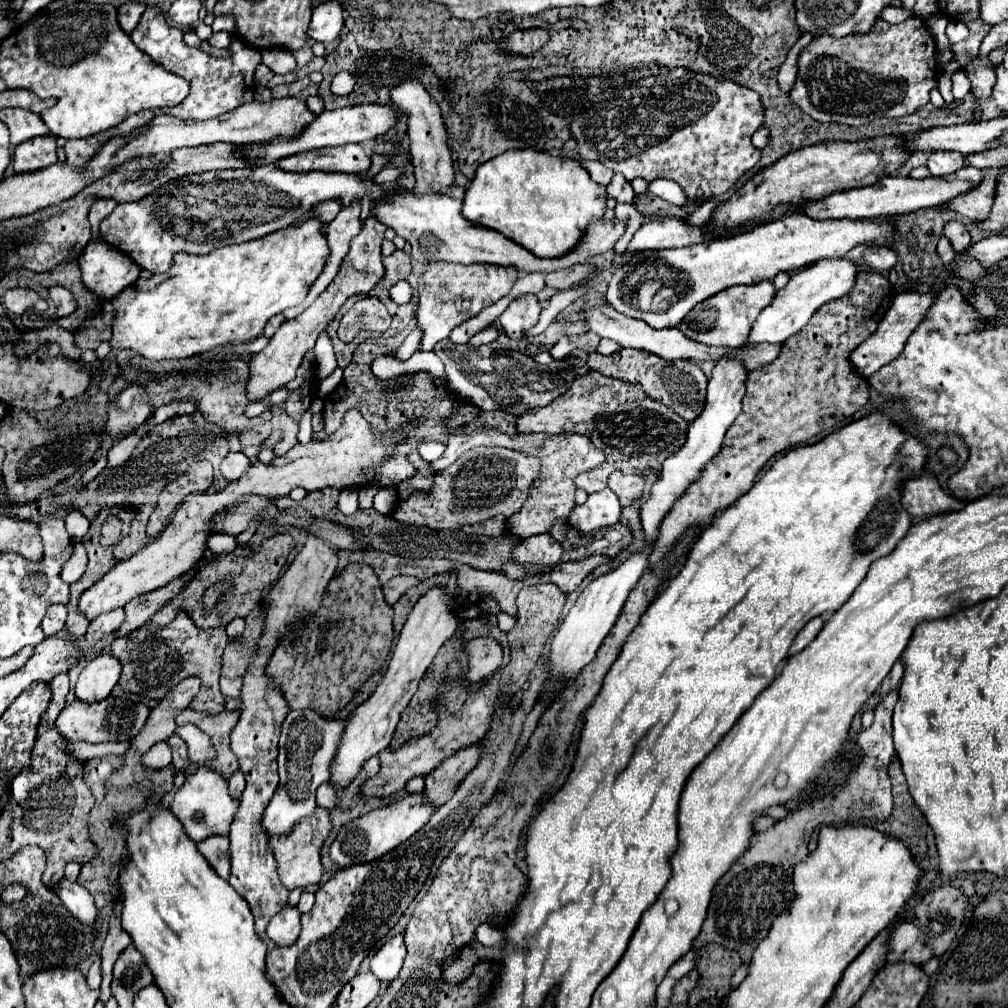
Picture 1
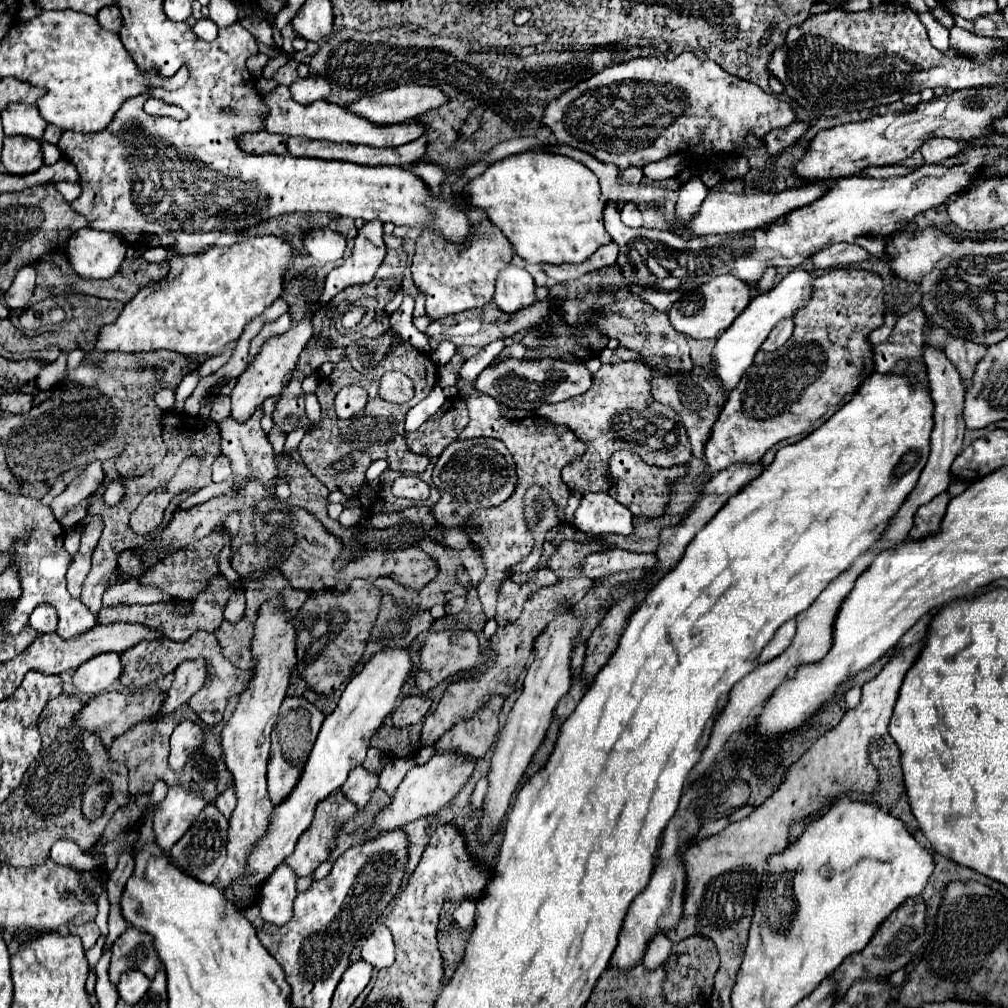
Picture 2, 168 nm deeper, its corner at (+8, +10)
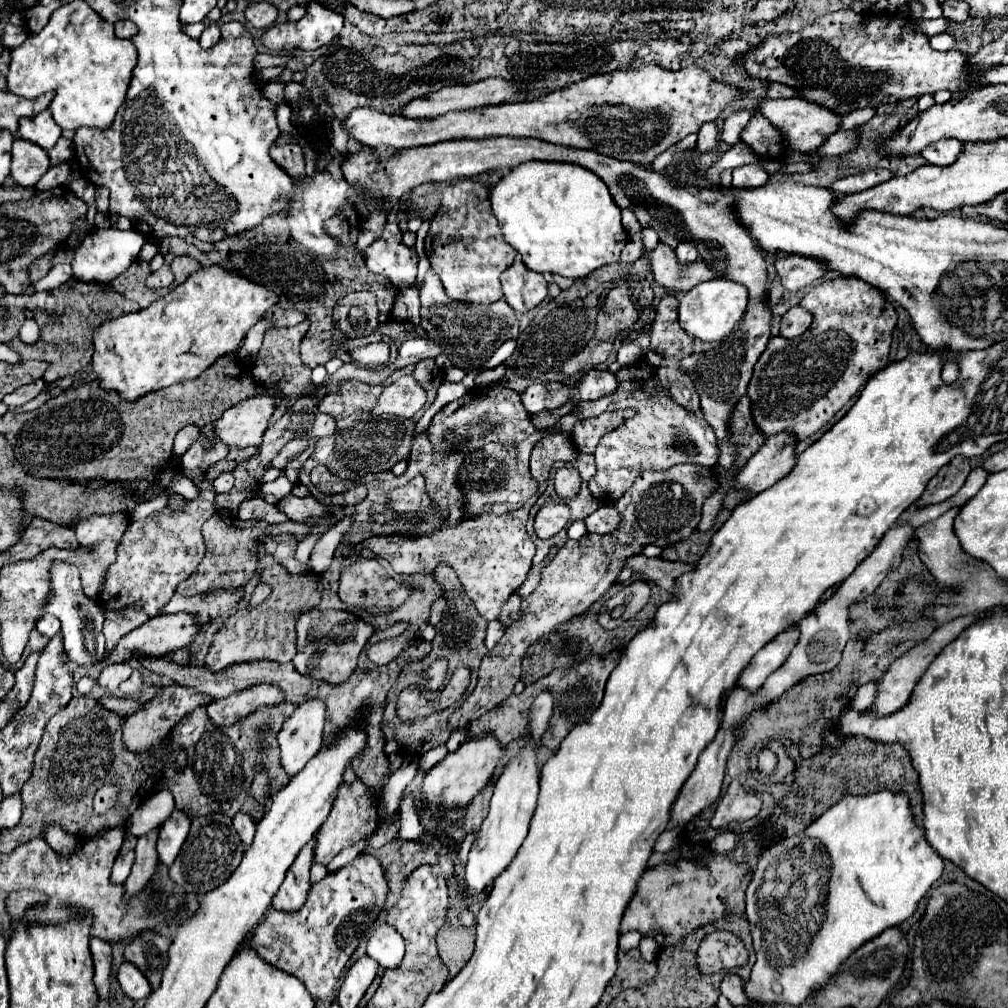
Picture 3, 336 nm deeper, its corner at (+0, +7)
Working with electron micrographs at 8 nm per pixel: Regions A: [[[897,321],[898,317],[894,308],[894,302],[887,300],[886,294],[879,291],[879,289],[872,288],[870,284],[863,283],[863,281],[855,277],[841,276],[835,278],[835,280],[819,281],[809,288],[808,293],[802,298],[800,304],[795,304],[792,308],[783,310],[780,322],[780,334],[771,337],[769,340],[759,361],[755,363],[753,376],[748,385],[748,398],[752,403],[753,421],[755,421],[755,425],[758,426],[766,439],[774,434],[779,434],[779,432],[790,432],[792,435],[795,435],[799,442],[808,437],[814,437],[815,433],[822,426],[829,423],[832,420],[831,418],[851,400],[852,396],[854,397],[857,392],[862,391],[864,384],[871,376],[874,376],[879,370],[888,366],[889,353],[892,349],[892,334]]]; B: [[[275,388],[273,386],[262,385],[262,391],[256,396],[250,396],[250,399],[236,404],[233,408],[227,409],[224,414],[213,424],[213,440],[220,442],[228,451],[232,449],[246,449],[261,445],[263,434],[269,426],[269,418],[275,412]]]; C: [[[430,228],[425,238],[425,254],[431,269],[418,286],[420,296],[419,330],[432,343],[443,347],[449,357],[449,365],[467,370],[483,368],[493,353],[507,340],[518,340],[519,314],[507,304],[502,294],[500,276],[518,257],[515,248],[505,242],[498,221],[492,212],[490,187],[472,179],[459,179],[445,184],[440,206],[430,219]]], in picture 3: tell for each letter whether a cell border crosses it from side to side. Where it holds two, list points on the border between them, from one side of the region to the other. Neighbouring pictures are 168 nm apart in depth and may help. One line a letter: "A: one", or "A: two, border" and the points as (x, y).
A: two, border (799, 305), (811, 312), (810, 326), (794, 337), (779, 335)
B: one
C: two, border (431, 268), (452, 299), (475, 303), (503, 299)

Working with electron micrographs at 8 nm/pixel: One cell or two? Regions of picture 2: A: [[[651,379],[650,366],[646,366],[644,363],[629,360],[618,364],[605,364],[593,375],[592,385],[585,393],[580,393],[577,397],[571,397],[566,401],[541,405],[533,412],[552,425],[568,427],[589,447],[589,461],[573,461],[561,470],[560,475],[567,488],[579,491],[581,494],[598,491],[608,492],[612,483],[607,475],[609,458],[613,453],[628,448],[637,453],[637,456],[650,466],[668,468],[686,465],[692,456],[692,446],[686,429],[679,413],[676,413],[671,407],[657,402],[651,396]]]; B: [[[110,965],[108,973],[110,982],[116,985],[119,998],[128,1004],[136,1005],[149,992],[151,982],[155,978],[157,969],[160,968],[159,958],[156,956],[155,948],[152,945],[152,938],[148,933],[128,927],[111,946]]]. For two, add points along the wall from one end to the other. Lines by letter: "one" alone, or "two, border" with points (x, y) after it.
A: one
B: two, border (151, 980), (138, 969), (129, 968), (121, 976), (116, 986)

